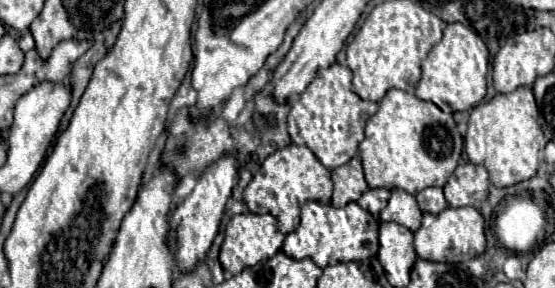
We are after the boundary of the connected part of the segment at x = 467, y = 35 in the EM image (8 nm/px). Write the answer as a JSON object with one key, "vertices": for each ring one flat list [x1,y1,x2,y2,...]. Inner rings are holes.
{"vertices":[[451,23,443,31,443,39,431,49,421,65,423,77,415,95,423,101,435,103,445,113,473,109,485,97,485,77,489,71,489,51,477,33,461,23]]}

